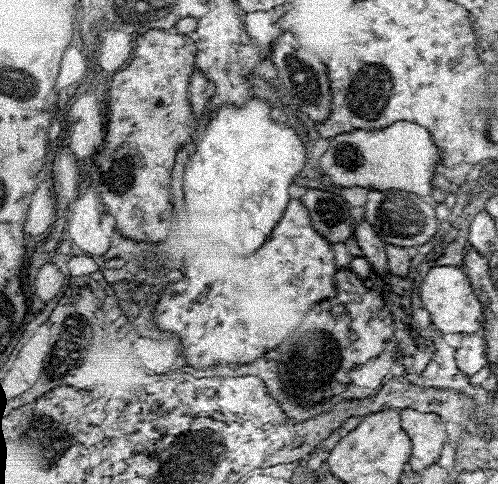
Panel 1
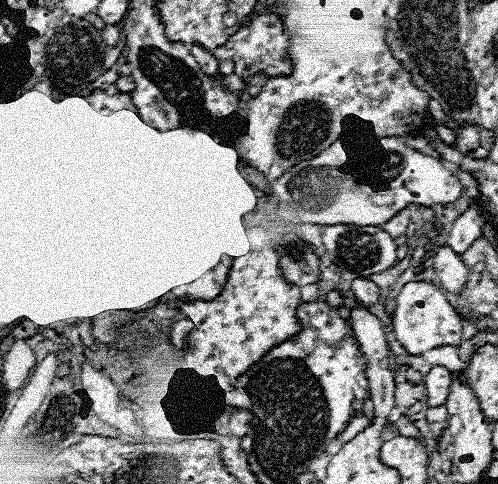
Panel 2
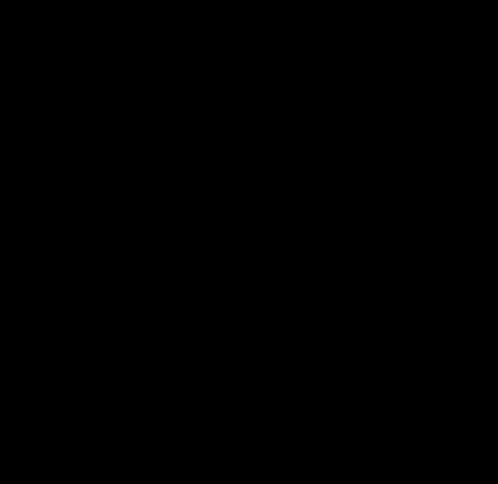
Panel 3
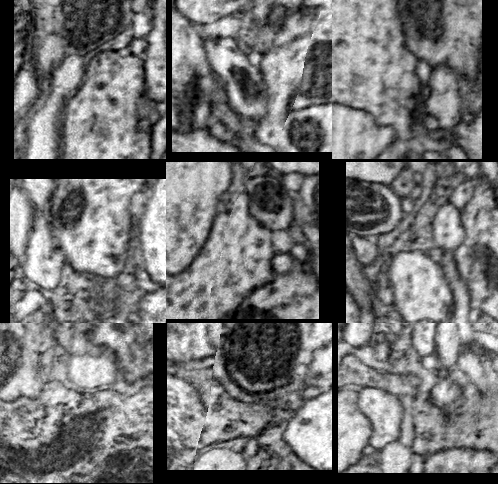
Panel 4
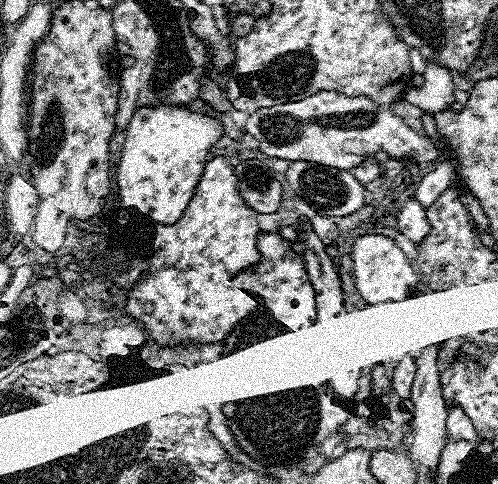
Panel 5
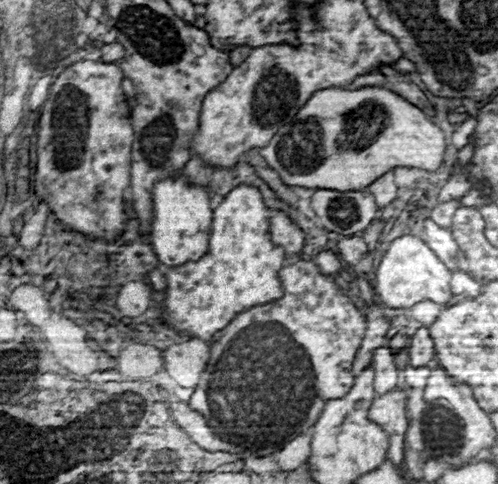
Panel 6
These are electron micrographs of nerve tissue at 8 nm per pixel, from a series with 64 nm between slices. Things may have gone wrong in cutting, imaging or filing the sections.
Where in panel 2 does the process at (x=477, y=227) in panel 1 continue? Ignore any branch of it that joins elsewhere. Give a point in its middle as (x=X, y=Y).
(x=452, y=272)

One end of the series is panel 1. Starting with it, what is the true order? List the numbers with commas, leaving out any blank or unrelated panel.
1, 4, 5, 2, 6

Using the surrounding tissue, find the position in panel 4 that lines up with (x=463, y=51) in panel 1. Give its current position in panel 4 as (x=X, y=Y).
(x=395, y=34)

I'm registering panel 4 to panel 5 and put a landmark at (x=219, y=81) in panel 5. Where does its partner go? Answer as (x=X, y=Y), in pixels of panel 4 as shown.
(x=241, y=114)

